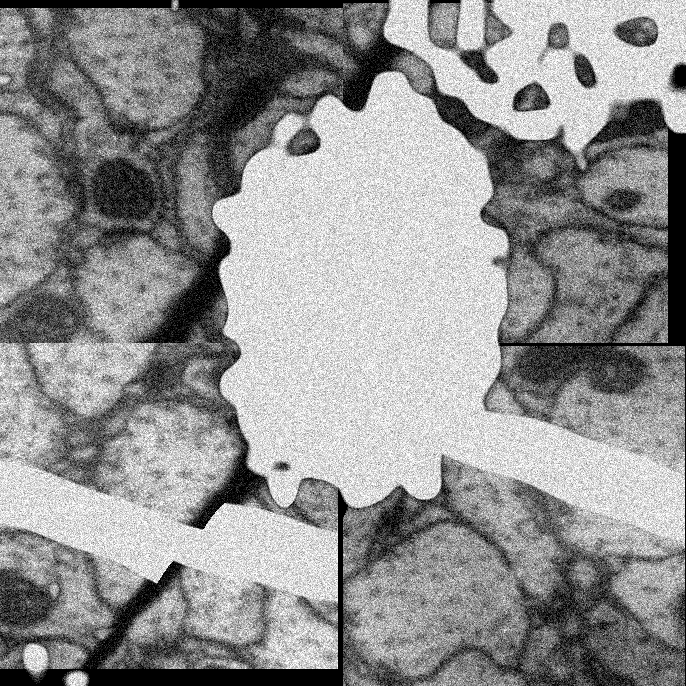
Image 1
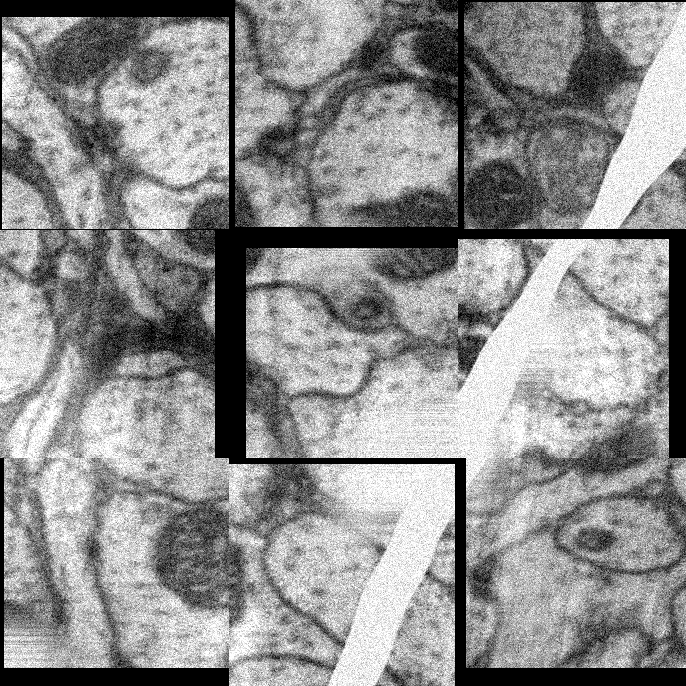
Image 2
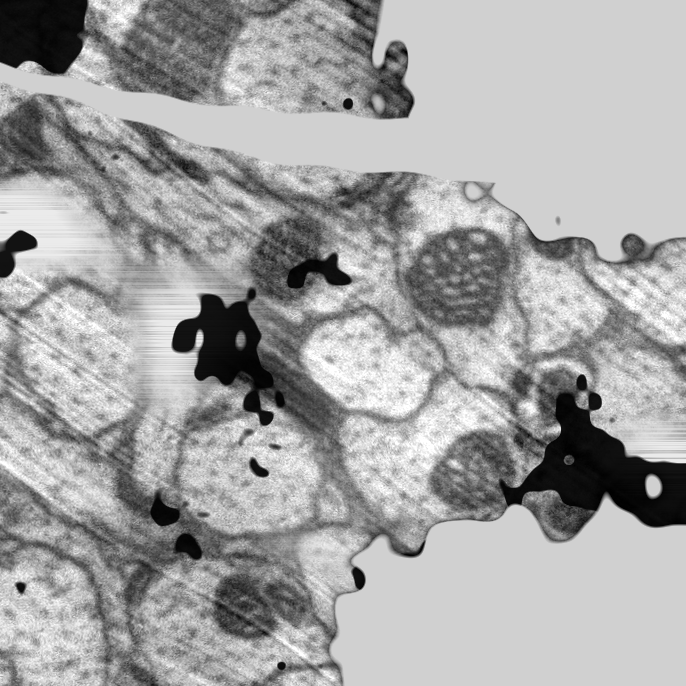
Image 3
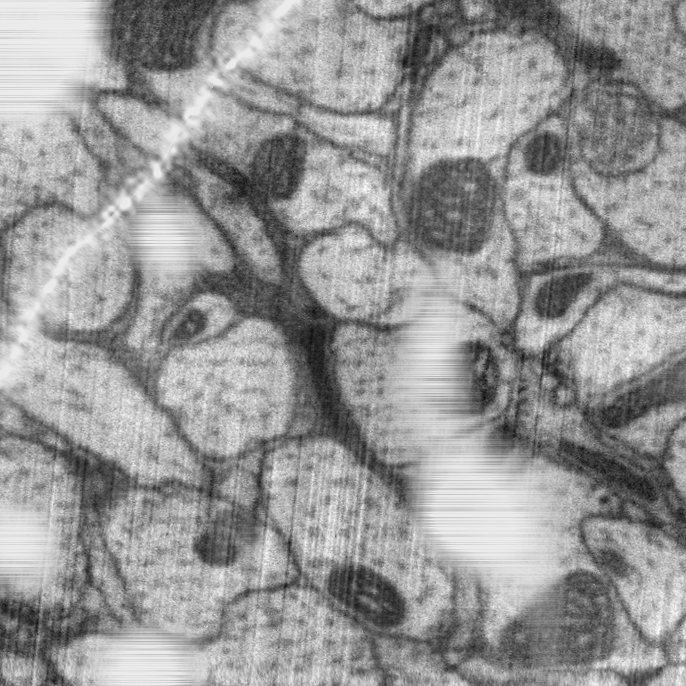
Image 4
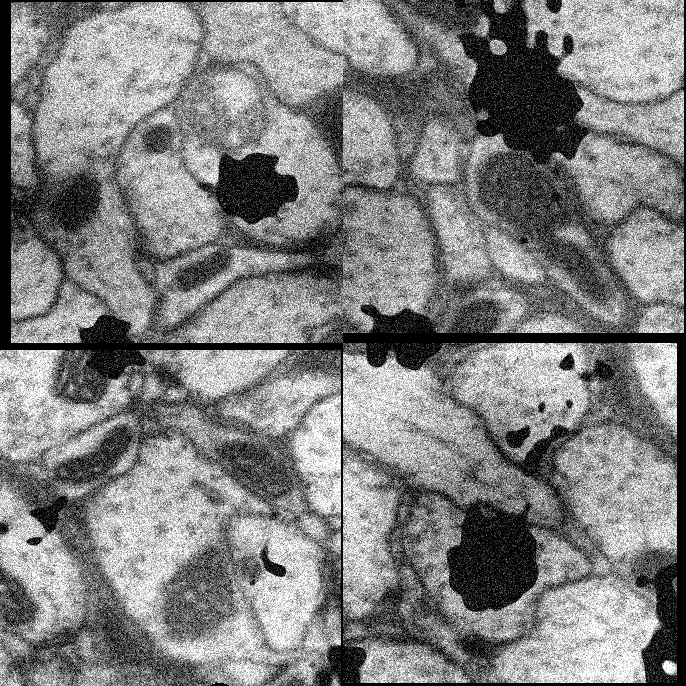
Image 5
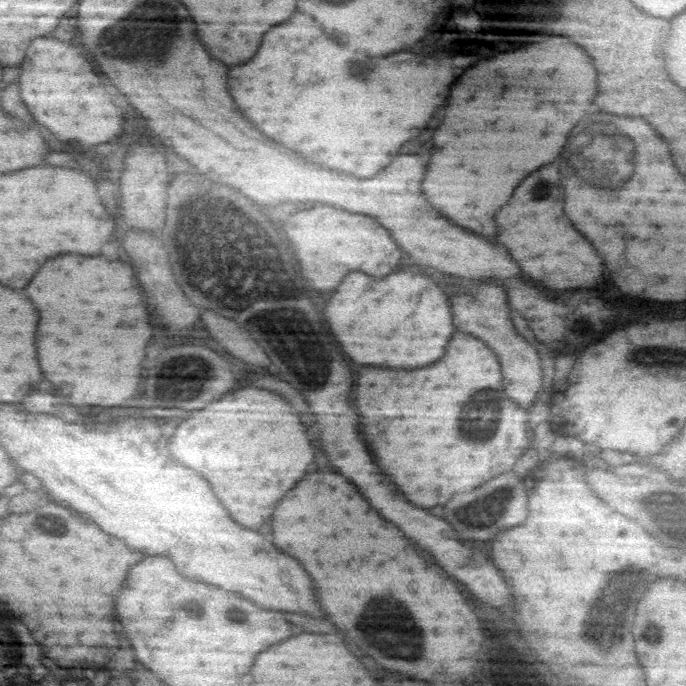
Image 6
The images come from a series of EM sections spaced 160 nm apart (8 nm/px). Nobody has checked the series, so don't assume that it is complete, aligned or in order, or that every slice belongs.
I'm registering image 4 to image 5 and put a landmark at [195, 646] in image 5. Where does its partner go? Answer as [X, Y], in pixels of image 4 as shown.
[566, 652]

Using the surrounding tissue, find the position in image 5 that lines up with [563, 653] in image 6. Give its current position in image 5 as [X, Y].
[167, 601]

